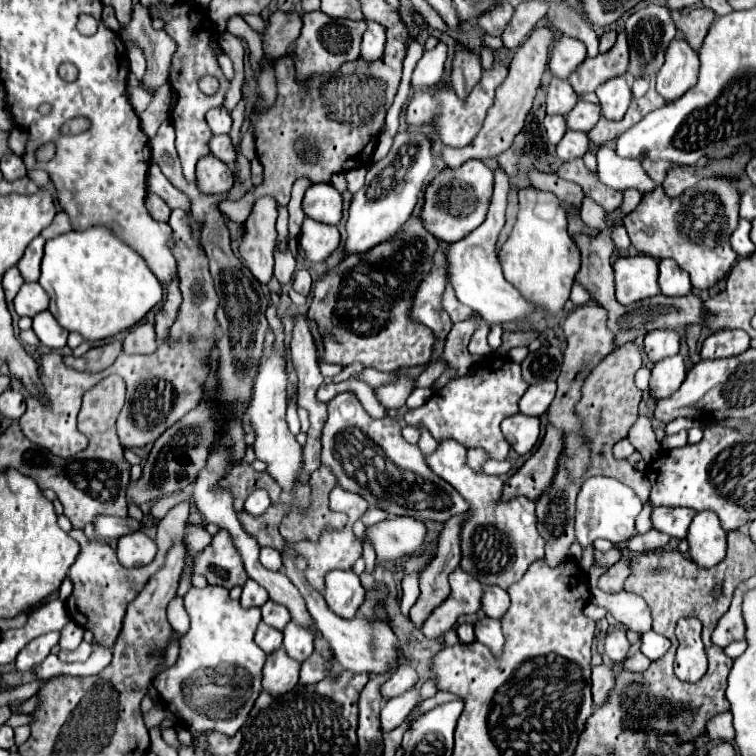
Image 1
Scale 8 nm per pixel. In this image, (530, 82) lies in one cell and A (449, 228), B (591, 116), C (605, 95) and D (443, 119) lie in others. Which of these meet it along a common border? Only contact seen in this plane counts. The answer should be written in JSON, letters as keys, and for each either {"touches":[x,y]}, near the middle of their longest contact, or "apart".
{"A":{"touches":[465,162]},"B":"apart","C":"apart","D":{"touches":[486,114]}}

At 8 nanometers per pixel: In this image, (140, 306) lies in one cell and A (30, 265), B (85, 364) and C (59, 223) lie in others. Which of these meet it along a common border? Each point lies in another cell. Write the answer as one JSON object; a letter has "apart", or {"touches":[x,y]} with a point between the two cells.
{"A":{"touches":[41,260]},"B":{"touches":[106,340]},"C":{"touches":[58,234]}}

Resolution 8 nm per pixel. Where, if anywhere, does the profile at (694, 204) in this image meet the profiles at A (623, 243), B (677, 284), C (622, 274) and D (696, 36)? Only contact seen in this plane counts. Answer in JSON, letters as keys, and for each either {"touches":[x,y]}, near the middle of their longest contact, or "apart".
{"A":{"touches":[627,232]},"B":{"touches":[680,267]},"C":{"touches":[649,256]},"D":"apart"}

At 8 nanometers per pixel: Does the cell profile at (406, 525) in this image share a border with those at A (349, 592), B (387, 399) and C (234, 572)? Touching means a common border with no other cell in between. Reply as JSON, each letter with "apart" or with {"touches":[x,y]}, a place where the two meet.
{"A":"apart","B":"apart","C":"apart"}

